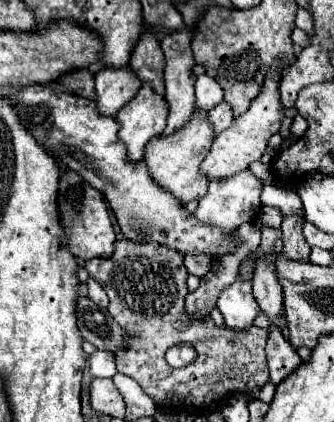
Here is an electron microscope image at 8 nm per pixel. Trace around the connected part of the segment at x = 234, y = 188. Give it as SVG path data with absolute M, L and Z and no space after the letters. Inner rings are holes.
M242 171L236 173L228 179L212 179L206 197L200 199L200 205L196 209L196 217L202 223L210 223L216 227L222 227L226 233L232 233L238 229L240 223L248 223L252 221L258 211L260 211L260 191L262 191L262 181L258 177L254 177L250 171Z

